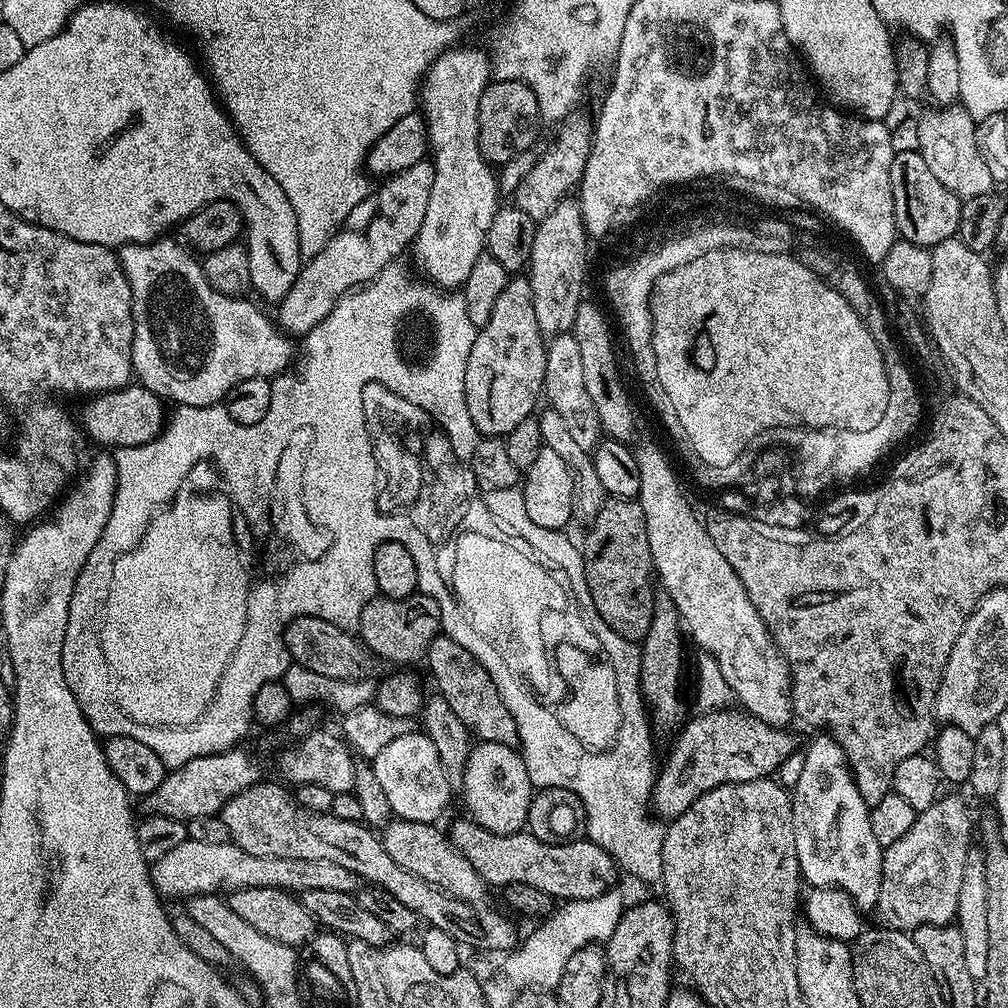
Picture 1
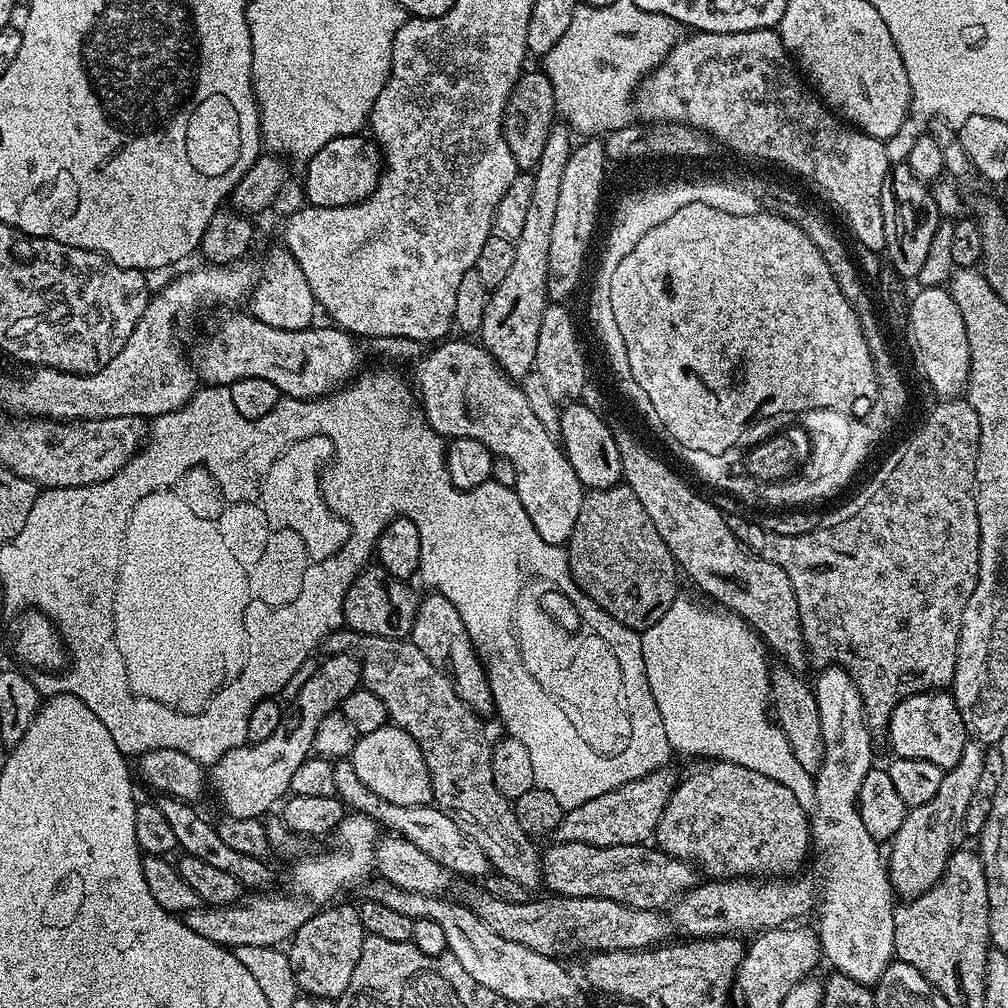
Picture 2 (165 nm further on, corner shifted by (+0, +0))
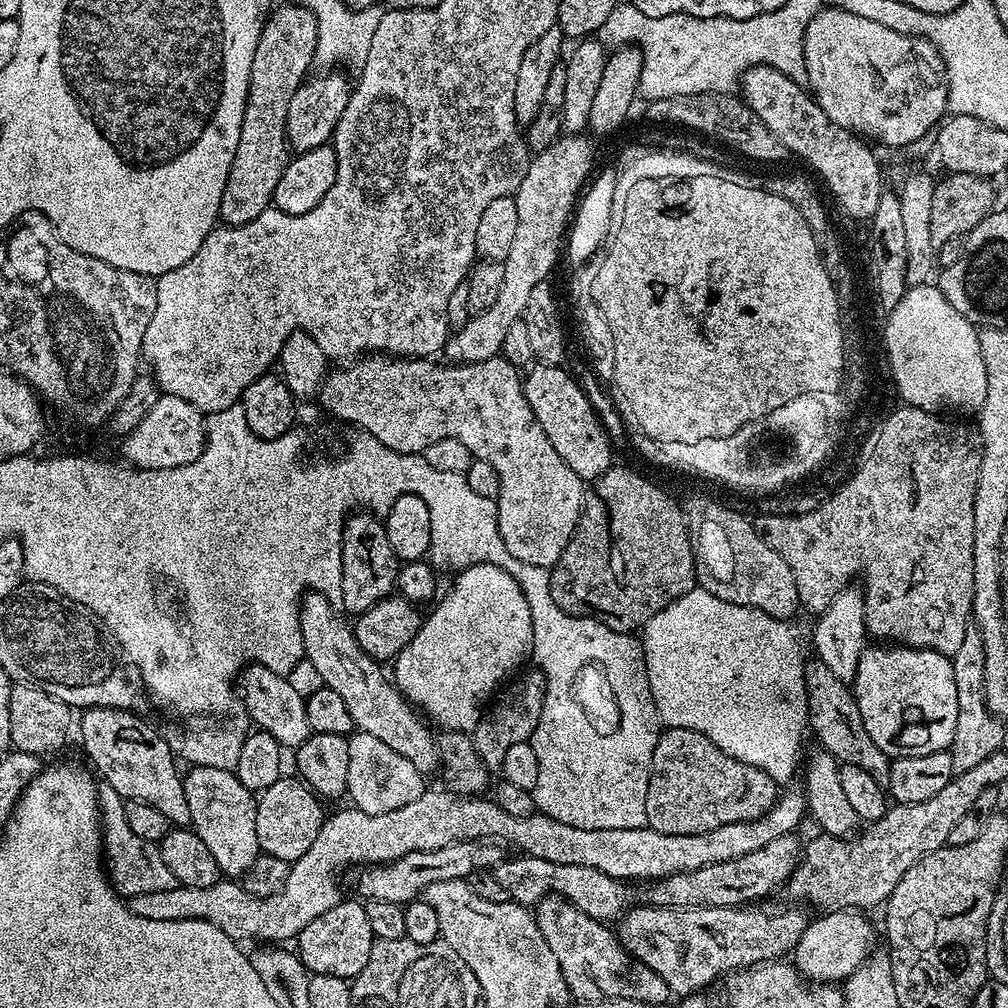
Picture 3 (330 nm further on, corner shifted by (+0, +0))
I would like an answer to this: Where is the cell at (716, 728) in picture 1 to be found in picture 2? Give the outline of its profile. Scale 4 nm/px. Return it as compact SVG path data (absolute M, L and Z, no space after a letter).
M665 766L631 780L606 794L584 802L582 806L567 809L562 822L553 832L557 843L582 842L584 845L620 846L647 843L656 832L658 822L668 804L669 796L678 783L678 776Z

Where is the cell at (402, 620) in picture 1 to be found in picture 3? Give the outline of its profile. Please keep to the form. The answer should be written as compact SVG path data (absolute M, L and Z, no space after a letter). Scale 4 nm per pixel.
M360 510L348 517L344 526L342 546L342 598L339 603L345 613L359 614L393 595L398 561L386 538L383 523L375 515Z

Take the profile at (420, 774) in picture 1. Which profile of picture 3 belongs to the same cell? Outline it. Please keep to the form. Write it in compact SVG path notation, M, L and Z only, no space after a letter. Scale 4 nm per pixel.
M357 731L347 737L349 744L349 780L347 795L352 796L351 803L366 814L386 814L390 810L398 810L398 806L406 806L406 802L414 802L426 790L425 777L403 756L382 742L382 738L374 738L374 734Z

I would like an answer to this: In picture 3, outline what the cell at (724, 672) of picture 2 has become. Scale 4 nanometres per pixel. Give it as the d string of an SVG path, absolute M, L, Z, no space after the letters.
M697 586L682 594L666 610L658 610L650 622L646 622L642 629L642 643L644 645L644 661L646 662L646 674L648 675L648 689L652 695L652 704L656 708L656 715L659 723L665 729L685 728L694 730L698 734L706 734L714 746L721 748L726 754L746 762L750 766L758 766L764 769L770 778L778 782L788 780L796 772L796 759L800 756L800 739L804 736L808 719L807 688L804 677L806 667L806 657L804 658L804 648L800 645L800 636L791 628L788 620L779 620L771 617L770 614L763 613L762 610L738 606L734 602L726 602L714 594L708 592L707 587Z

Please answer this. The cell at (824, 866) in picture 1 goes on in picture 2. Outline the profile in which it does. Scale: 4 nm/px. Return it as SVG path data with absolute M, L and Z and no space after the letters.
M829 666L814 680L814 691L818 702L818 718L822 724L822 746L824 757L820 769L814 773L814 807L810 809L810 848L816 852L816 876L818 881L818 914L820 912L820 951L825 961L833 964L842 976L854 978L854 982L865 986L875 985L886 966L894 959L894 893L888 881L888 869L881 845L862 826L856 799L862 786L862 778L874 766L872 760L873 733L868 730L864 718L864 703L858 694L858 686L844 668Z

